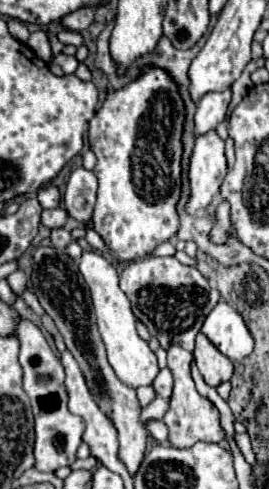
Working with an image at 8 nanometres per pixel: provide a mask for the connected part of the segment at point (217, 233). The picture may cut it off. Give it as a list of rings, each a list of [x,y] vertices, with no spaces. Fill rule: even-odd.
[[[219,201],[217,205],[217,221],[211,231],[211,239],[215,243],[223,243],[225,237],[231,233],[231,221],[229,221],[229,205],[225,201]]]

